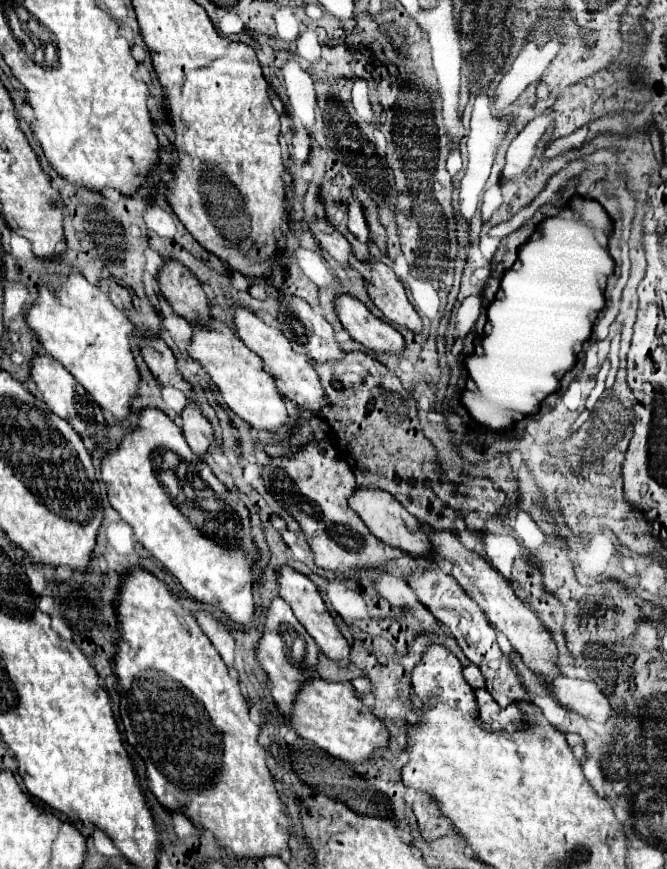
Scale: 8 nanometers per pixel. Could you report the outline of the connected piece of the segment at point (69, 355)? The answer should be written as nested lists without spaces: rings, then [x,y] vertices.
[[[70,270],[62,286],[38,286],[38,298],[26,310],[24,320],[42,348],[64,364],[98,406],[116,418],[128,416],[130,400],[136,396],[140,382],[130,350],[136,328],[100,288],[92,286],[78,270]]]

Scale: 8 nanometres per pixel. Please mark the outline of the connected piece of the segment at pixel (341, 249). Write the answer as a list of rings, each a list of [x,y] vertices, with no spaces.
[[[322,218],[308,220],[308,228],[314,234],[314,238],[318,240],[320,248],[326,254],[330,254],[330,258],[334,258],[336,262],[340,262],[342,266],[350,266],[348,264],[348,258],[352,256],[352,248],[350,248],[350,244],[346,242],[346,238],[336,228],[332,228]]]

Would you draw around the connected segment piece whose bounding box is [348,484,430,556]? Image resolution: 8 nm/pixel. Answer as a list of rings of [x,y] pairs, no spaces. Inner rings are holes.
[[[358,484],[354,490],[356,492],[348,498],[348,506],[364,520],[364,524],[368,526],[368,530],[374,536],[378,536],[386,544],[400,548],[402,552],[406,552],[410,556],[428,556],[430,554],[428,536],[424,536],[424,532],[420,532],[418,520],[412,514],[404,512],[404,506],[396,504],[392,494],[388,494],[376,486],[358,486]]]

